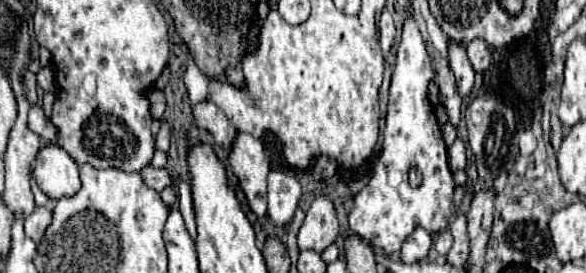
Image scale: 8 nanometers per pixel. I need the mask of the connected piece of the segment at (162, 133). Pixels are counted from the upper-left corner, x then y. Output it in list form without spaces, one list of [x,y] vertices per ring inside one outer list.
[[[162,121],[162,127],[160,127],[158,135],[156,135],[156,149],[166,153],[168,147],[170,147],[170,125],[166,121]]]

